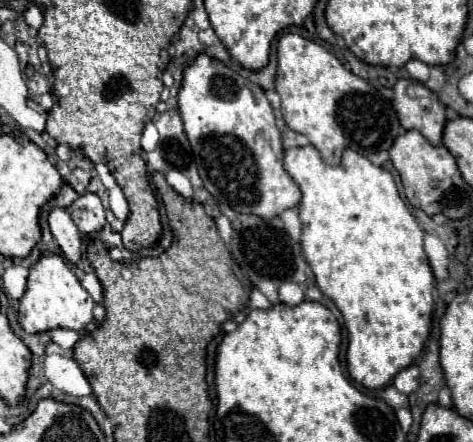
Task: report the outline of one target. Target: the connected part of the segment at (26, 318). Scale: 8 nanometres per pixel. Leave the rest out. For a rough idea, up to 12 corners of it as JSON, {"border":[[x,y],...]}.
{"border":[[45,254],[27,280],[19,324],[29,334],[85,332],[93,298]]}

